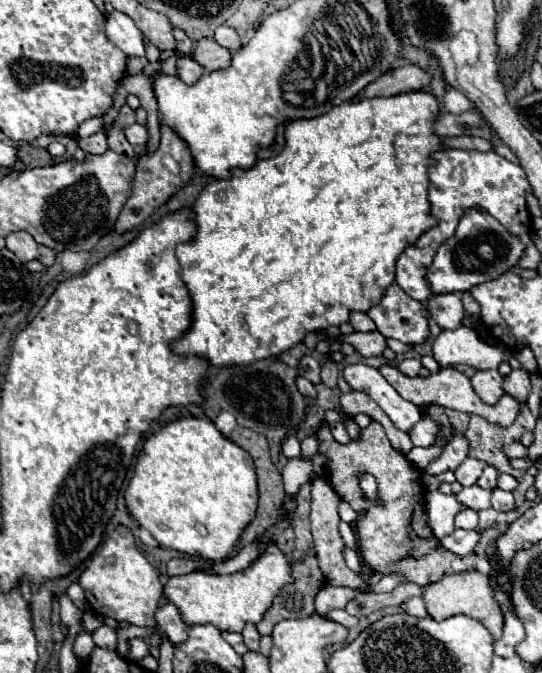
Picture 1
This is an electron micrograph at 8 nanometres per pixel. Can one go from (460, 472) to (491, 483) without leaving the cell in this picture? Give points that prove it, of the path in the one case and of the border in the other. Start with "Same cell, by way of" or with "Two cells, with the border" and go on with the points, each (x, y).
Two cells, with the border (476, 484), (476, 482), (479, 480), (479, 477), (482, 475), (482, 472), (488, 467), (488, 465)

